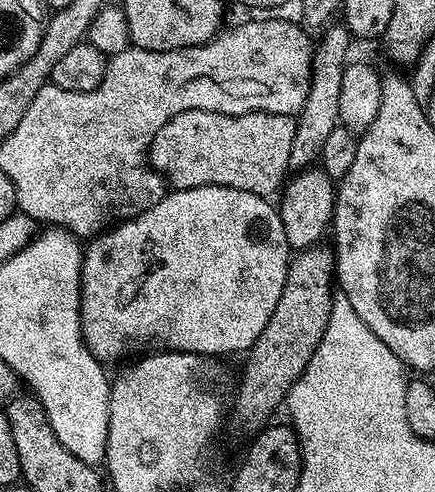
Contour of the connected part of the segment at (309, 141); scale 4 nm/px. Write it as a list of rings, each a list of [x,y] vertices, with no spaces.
[[[345,25],[332,27],[330,26],[320,36],[320,38],[322,37],[321,43],[319,39],[316,44],[313,55],[313,75],[309,79],[307,101],[303,105],[300,115],[296,116],[295,142],[291,147],[291,157],[289,158],[289,166],[293,169],[308,169],[314,166],[321,158],[327,137],[331,137],[331,133],[341,121],[339,93],[343,89],[343,75],[351,59],[349,56],[351,34]]]

